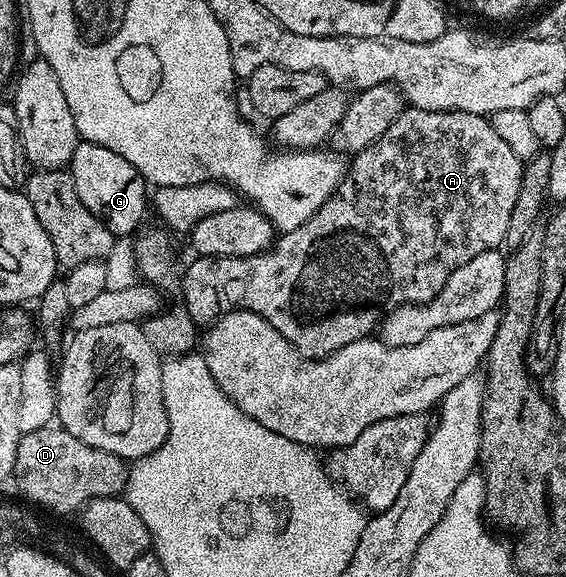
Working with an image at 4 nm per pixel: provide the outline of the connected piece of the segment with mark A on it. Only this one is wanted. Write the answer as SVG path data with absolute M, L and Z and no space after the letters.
M406 107L398 115L398 119L394 119L394 123L390 123L390 127L386 127L386 131L381 135L376 144L368 149L362 150L351 158L350 164L346 169L346 176L340 182L340 186L336 189L336 193L331 199L321 207L316 214L310 219L306 219L306 223L302 223L302 227L298 227L294 231L283 234L273 244L271 249L265 249L258 255L246 255L245 257L201 257L197 256L196 261L192 261L188 265L188 270L182 273L182 290L184 289L184 298L182 304L188 310L188 314L192 316L192 320L197 326L207 327L216 320L222 313L230 313L233 309L245 309L251 313L262 315L266 319L266 323L270 323L270 327L274 327L274 331L278 331L278 335L282 335L289 343L296 348L306 359L319 359L327 357L329 353L338 351L342 347L346 347L346 343L354 343L363 337L372 337L377 332L378 326L383 322L384 318L395 309L401 309L403 305L426 305L444 289L446 279L450 279L450 275L454 271L458 271L458 267L462 267L462 263L470 263L470 259L474 259L474 255L482 255L482 251L490 251L491 249L500 249L506 239L506 227L510 227L510 214L514 212L514 202L518 199L518 187L522 187L522 171L524 170L524 162L518 159L518 155L514 155L514 150L494 132L491 120L487 116L479 113L463 113L462 111L426 111L425 109L414 109Z

